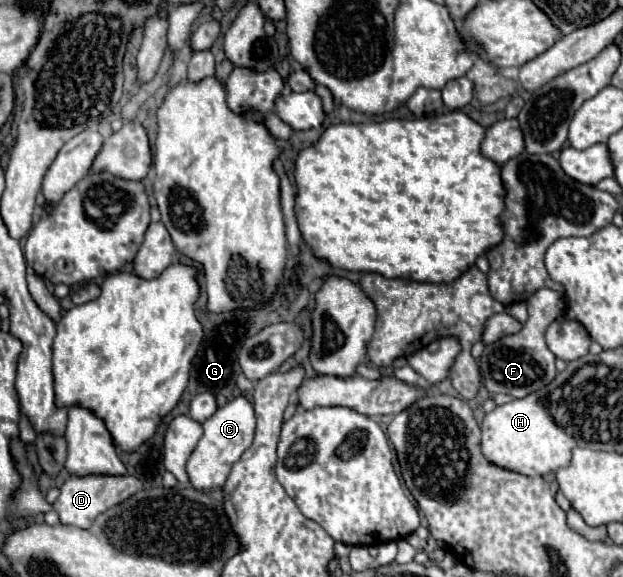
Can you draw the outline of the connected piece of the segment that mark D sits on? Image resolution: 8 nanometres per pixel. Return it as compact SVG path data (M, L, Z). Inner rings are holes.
M87 474L87 476L69 476L65 484L61 486L61 494L53 504L53 510L57 510L59 520L69 526L77 528L89 528L93 520L103 514L103 510L109 510L111 506L117 506L119 502L127 500L131 494L143 490L143 482L137 476L123 474L123 476L107 476L107 474Z

